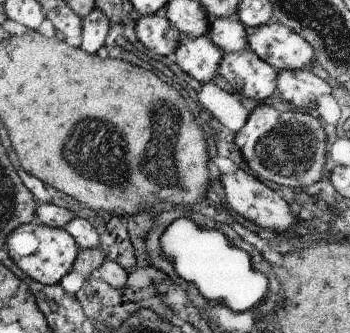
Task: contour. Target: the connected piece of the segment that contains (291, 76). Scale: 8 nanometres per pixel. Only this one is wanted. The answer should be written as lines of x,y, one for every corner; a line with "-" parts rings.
305,69
277,71
277,99
293,103
295,107
313,107
319,95
327,95
331,89
325,81
317,79

